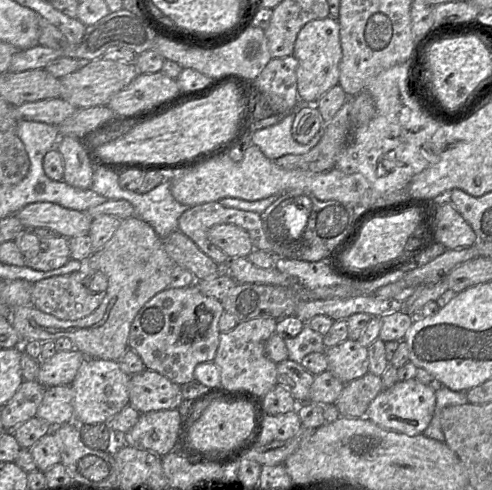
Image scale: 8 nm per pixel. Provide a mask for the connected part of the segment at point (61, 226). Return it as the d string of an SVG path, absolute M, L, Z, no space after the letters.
M35 202L15 214L26 230L48 228L67 239L89 233L92 218L87 212L67 209L52 202Z

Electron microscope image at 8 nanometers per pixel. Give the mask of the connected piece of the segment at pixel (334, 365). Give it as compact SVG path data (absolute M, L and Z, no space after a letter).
M358 340L344 342L325 350L328 370L344 384L360 378L369 372L367 347Z

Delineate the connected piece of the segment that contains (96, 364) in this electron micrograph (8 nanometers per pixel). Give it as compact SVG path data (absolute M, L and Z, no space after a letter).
M86 359L71 384L73 390L74 421L94 425L108 423L129 405L130 376L120 361Z

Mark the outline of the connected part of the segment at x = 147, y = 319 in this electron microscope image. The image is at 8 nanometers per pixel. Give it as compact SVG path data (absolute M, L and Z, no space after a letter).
M196 284L185 288L168 287L153 296L138 311L130 327L128 347L140 356L146 369L183 385L194 379L194 369L199 363L213 362L221 333L219 321L224 311L220 300L204 295Z

